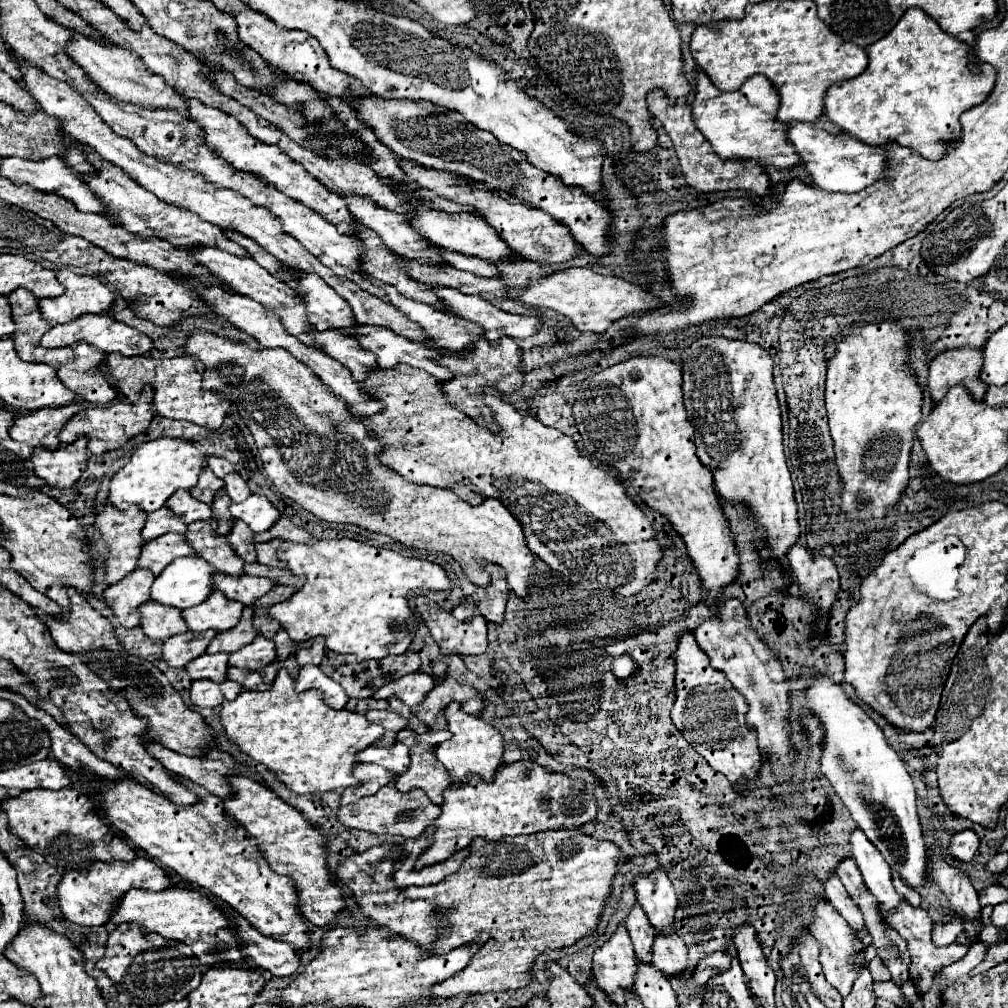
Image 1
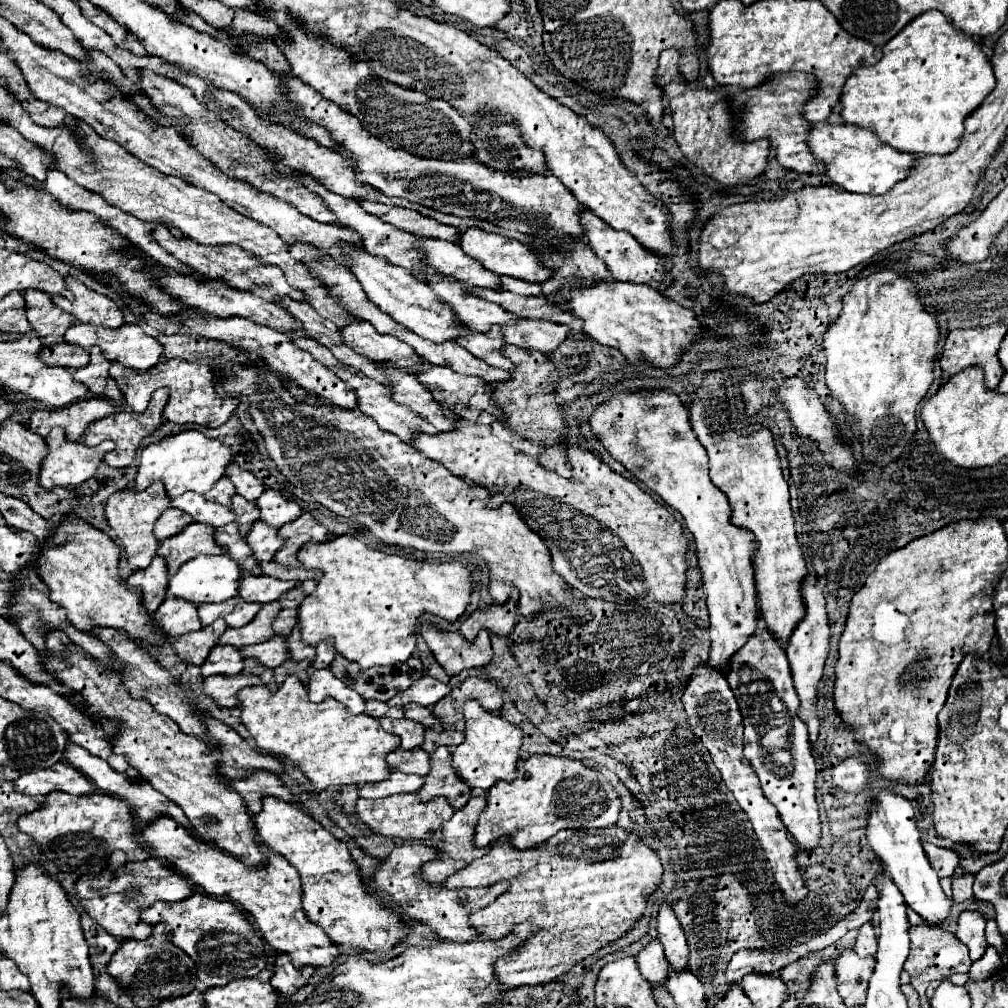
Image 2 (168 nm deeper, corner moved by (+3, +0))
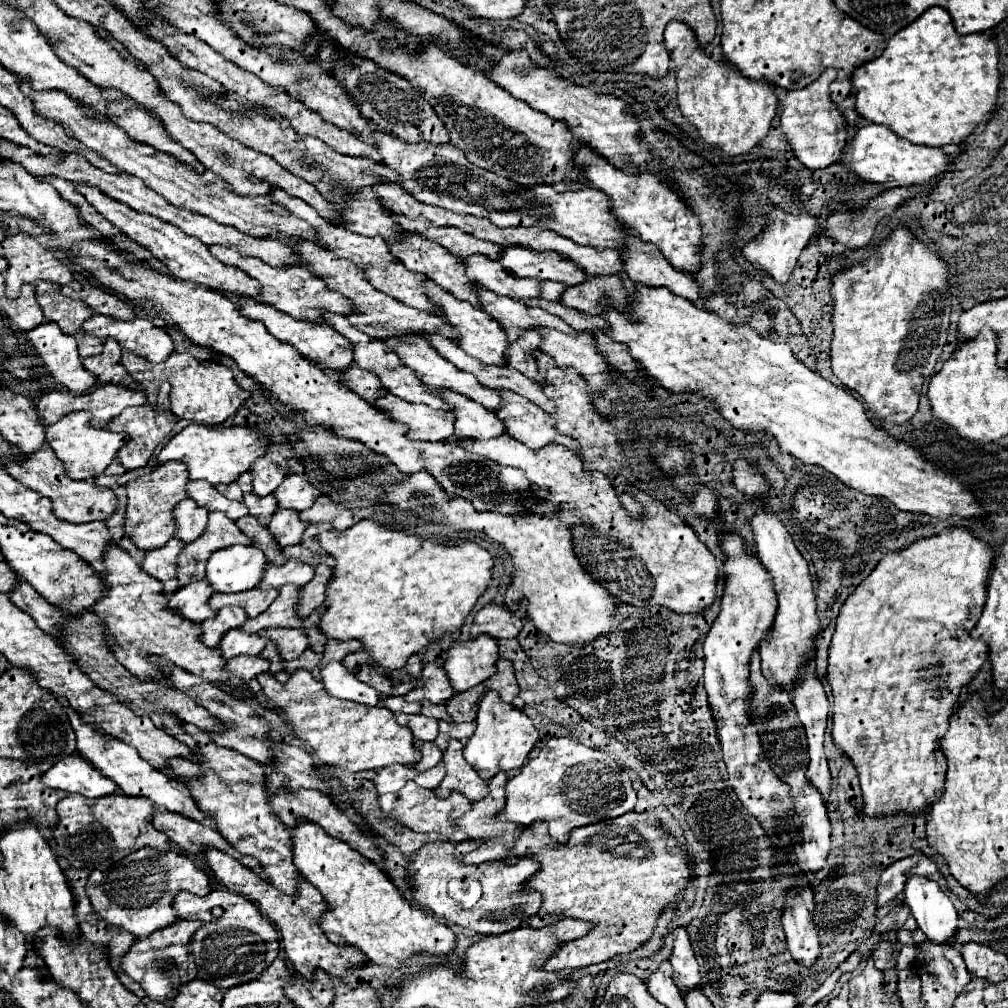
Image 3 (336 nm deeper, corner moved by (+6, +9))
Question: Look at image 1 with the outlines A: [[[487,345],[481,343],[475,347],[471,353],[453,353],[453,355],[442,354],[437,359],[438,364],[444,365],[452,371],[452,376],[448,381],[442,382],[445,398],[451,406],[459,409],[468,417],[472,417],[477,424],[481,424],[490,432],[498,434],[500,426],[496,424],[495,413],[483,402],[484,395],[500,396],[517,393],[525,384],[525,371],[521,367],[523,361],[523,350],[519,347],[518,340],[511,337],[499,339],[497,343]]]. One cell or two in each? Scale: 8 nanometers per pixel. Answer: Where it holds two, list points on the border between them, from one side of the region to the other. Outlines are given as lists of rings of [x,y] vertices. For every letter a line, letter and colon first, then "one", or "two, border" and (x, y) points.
A: one

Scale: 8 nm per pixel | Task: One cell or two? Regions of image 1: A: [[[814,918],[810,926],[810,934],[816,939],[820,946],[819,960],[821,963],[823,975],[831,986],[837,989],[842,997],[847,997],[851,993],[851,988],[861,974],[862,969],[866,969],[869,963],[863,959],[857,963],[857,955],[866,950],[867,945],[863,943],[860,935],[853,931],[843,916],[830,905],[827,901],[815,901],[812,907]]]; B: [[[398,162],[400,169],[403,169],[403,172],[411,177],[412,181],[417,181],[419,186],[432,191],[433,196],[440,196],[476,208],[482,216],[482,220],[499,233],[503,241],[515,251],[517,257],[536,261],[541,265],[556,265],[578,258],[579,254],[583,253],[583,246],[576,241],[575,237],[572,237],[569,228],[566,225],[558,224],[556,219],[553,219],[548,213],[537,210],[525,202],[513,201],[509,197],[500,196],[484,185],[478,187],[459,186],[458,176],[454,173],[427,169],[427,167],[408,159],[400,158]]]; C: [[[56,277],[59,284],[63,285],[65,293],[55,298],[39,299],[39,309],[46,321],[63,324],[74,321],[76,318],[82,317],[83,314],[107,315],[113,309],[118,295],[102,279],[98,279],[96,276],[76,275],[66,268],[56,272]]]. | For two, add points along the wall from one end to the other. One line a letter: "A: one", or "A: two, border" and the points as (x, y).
A: one
B: one
C: one

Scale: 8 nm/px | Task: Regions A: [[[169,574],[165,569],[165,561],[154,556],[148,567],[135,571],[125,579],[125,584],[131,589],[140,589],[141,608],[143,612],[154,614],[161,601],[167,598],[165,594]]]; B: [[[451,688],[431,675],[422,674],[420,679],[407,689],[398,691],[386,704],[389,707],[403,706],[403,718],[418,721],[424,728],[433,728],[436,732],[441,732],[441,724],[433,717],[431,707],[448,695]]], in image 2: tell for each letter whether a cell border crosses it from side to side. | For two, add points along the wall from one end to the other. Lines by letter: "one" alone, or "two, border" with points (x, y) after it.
A: one
B: two, border (402, 705), (412, 702), (430, 708)

